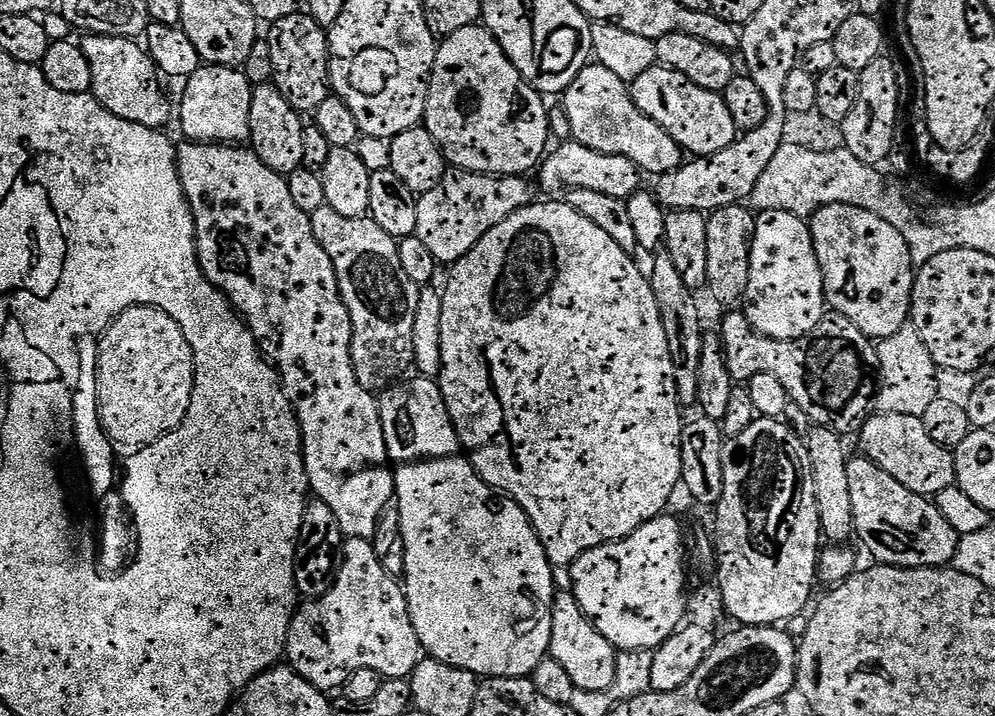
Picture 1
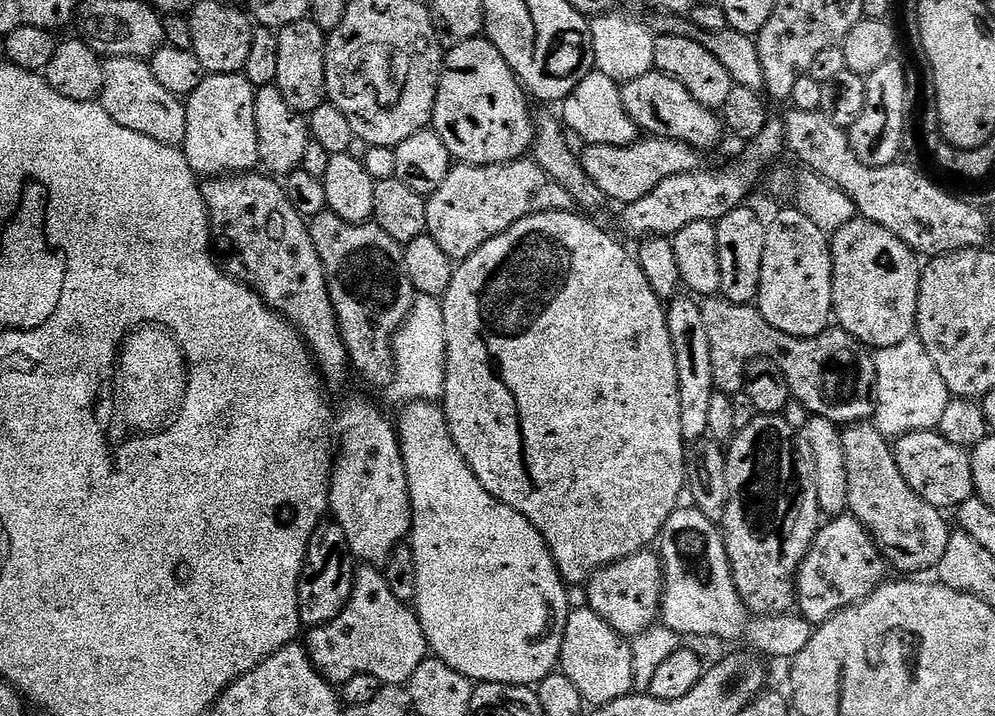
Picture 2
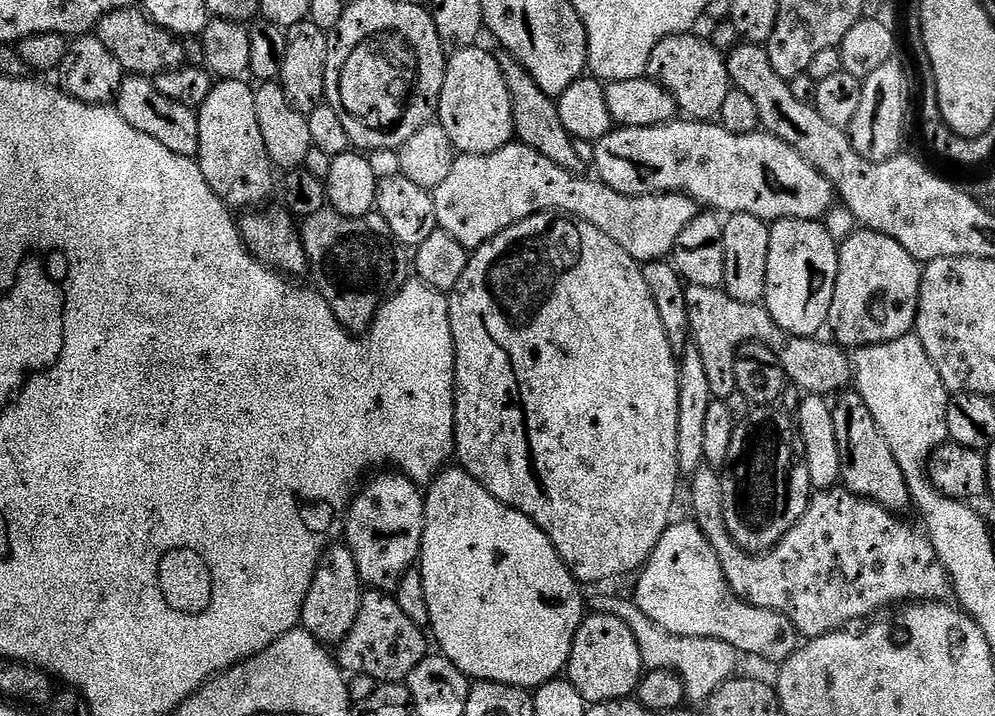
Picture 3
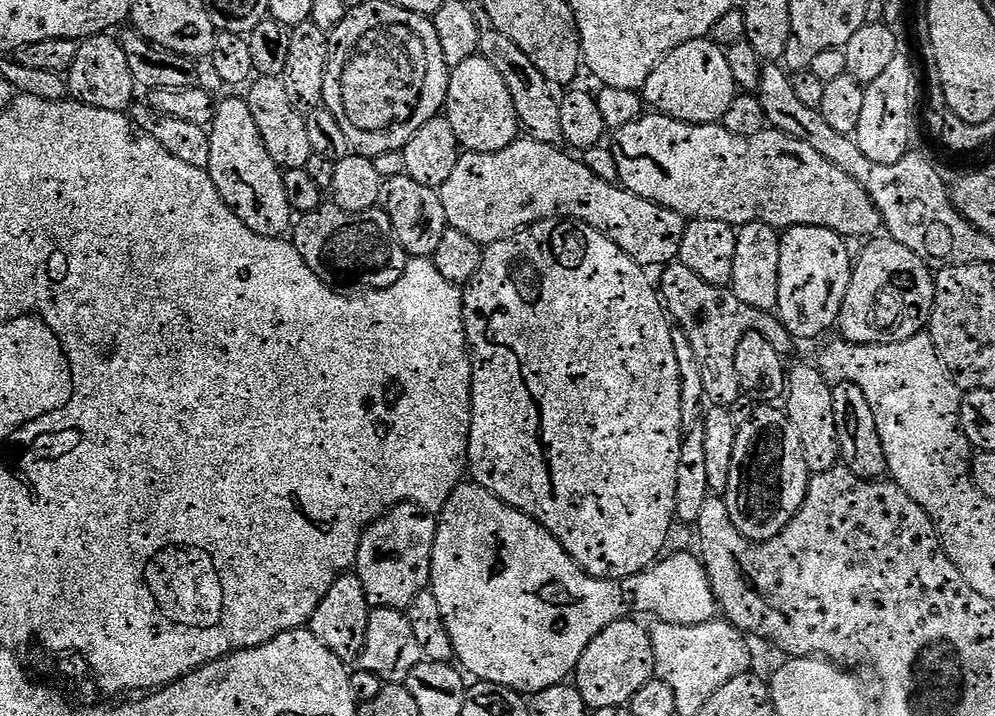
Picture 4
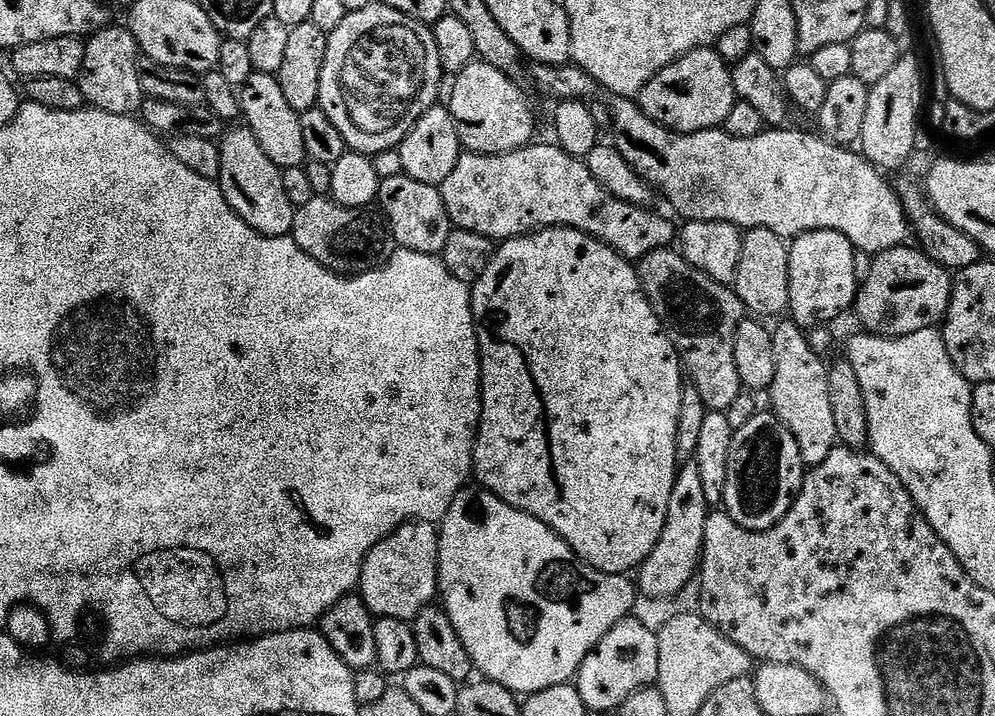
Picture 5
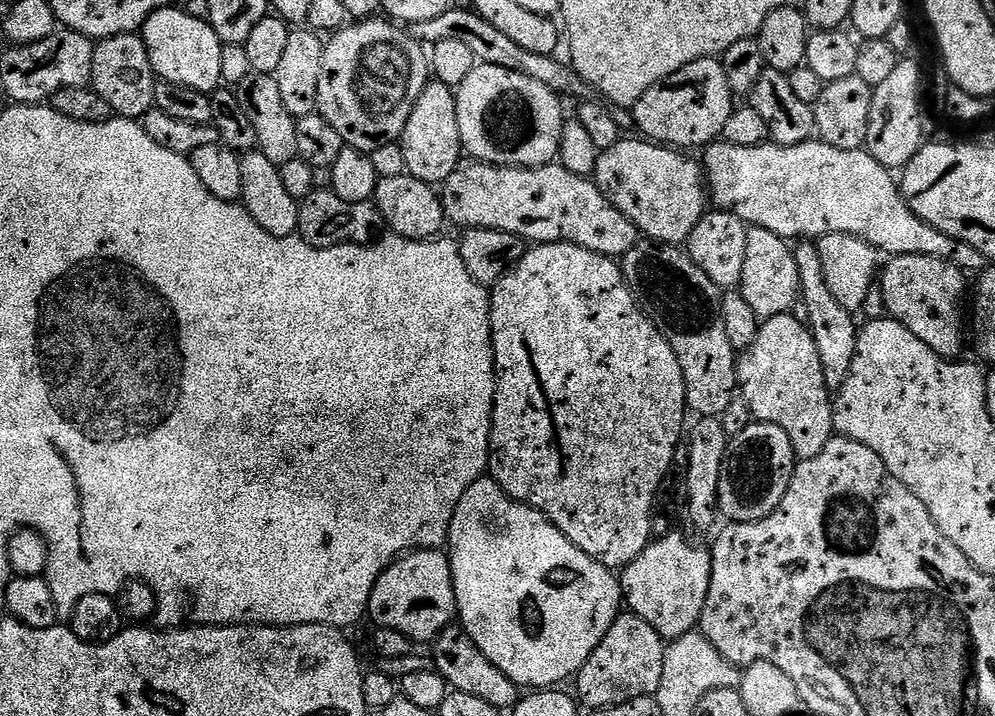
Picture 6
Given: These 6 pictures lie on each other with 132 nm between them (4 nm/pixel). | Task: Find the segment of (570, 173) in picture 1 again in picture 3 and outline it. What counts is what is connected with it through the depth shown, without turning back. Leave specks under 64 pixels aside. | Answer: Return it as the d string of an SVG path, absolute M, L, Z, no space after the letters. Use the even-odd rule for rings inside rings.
M677 118L671 124L622 128L595 141L595 175L623 196L688 196L716 214L741 212L760 220L823 221L834 207L832 183L806 158L769 132L730 134L716 122Z

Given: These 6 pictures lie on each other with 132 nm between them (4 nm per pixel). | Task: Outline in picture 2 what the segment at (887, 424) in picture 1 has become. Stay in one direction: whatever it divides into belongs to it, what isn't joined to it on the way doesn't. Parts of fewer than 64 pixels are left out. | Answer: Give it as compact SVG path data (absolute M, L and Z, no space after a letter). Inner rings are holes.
M918 431L897 437L892 449L904 480L924 501L935 508L957 508L962 501L975 495L971 455L965 447L950 443L939 431Z

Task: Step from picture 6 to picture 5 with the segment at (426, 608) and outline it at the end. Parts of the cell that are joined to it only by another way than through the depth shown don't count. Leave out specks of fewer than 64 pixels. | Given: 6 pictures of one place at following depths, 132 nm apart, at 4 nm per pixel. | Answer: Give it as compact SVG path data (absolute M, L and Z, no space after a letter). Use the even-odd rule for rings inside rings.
M420 524L405 526L393 536L388 536L364 560L358 592L373 617L415 621L415 616L438 596L437 533L431 527Z

